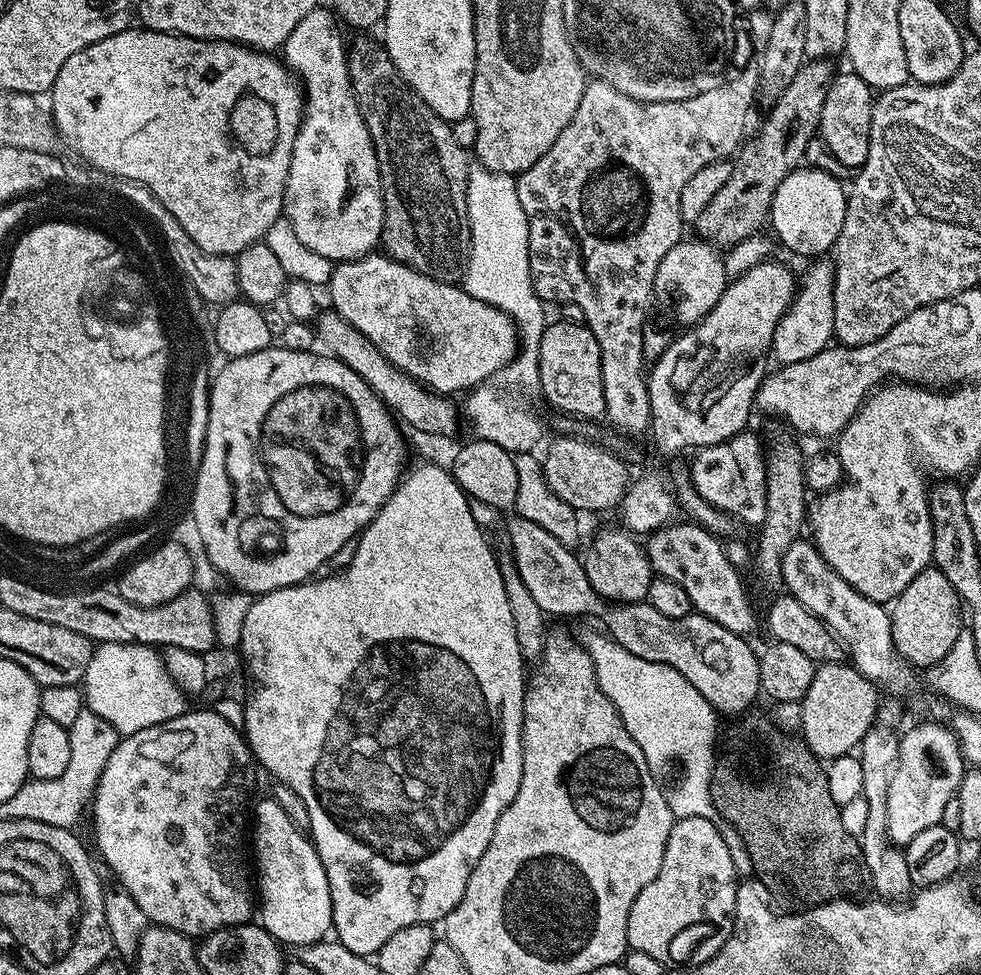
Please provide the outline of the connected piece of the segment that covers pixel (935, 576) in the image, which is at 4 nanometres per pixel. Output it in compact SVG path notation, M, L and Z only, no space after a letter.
M932 564L920 571L906 590L896 597L890 608L890 618L895 649L917 669L928 670L940 664L964 631L964 607L960 603L960 595Z

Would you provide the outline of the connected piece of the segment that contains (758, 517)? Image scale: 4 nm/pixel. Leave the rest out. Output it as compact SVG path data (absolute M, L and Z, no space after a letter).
M752 430L739 432L721 444L701 447L692 460L690 479L696 492L707 504L731 516L733 521L759 526L766 518L765 445Z

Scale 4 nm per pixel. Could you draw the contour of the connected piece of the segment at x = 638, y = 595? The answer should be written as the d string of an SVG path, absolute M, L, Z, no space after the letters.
M623 526L604 529L601 527L592 537L591 544L583 553L582 561L590 586L600 600L618 605L649 599L648 591L654 579L654 573L645 545L641 541L639 544L636 540L639 539Z

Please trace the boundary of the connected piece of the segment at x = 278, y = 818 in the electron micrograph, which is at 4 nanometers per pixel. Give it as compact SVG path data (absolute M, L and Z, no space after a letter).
M271 798L257 799L254 811L250 816L250 832L256 835L256 864L254 860L254 876L260 879L258 884L258 920L263 928L281 945L296 944L307 946L317 944L333 931L332 899L330 898L330 882L326 878L326 870L316 853L309 833L298 830L294 822L290 822L290 814L278 806Z

